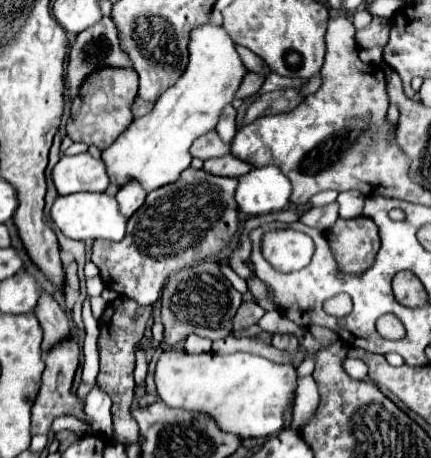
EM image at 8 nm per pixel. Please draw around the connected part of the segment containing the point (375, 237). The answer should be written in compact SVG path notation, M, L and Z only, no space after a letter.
M369 217L339 219L325 235L345 273L363 273L369 269L381 247L377 225Z

